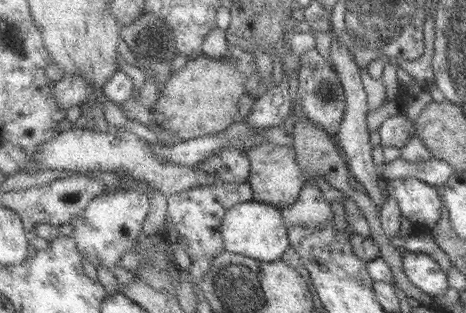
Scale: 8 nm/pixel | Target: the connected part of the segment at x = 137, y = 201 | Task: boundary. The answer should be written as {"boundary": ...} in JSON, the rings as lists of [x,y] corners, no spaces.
{"boundary":[[[147,184],[147,188],[142,190],[127,191],[111,191],[111,193],[101,194],[95,197],[85,209],[83,213],[75,215],[71,219],[70,224],[73,226],[73,238],[81,250],[81,254],[85,258],[89,258],[91,263],[98,268],[99,266],[109,266],[115,269],[119,260],[134,247],[134,245],[142,240],[143,222],[149,216],[150,206],[150,190],[159,191],[153,184]]]}

